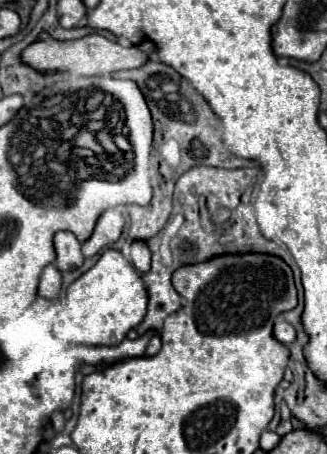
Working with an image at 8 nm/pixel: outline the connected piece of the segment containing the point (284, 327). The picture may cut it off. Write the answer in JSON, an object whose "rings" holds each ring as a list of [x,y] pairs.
{"rings":[[[277,319],[275,325],[273,325],[273,337],[275,337],[277,341],[281,341],[283,345],[289,345],[289,343],[295,341],[295,329],[293,329],[287,321]]]}

